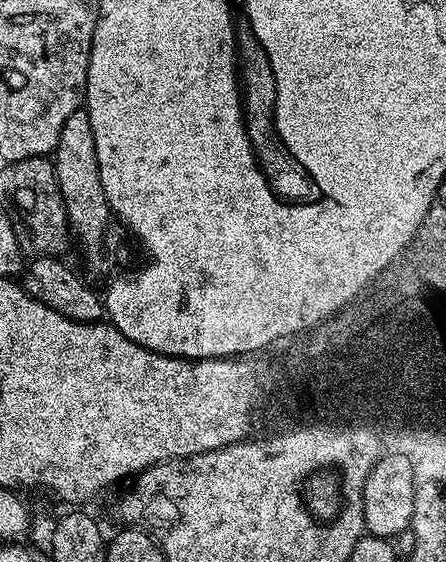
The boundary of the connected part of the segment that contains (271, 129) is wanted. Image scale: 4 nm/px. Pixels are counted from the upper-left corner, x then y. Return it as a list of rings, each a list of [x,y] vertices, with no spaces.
[[[268,68],[253,69],[249,73],[249,86],[243,89],[243,108],[247,114],[249,139],[253,142],[257,160],[264,169],[273,192],[290,203],[305,203],[310,200],[311,182],[309,173],[301,165],[299,158],[279,143],[279,130],[275,124],[275,102],[277,91],[273,88]]]

